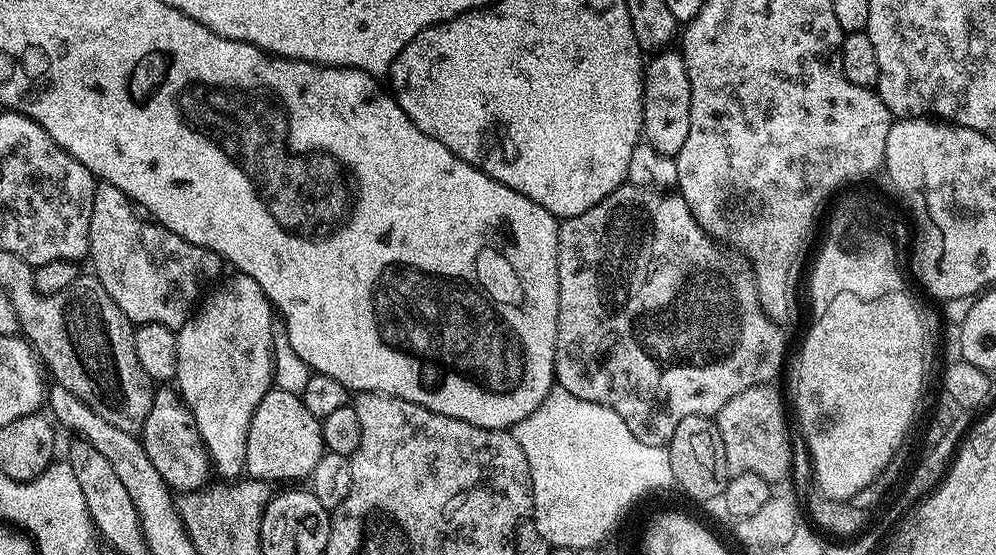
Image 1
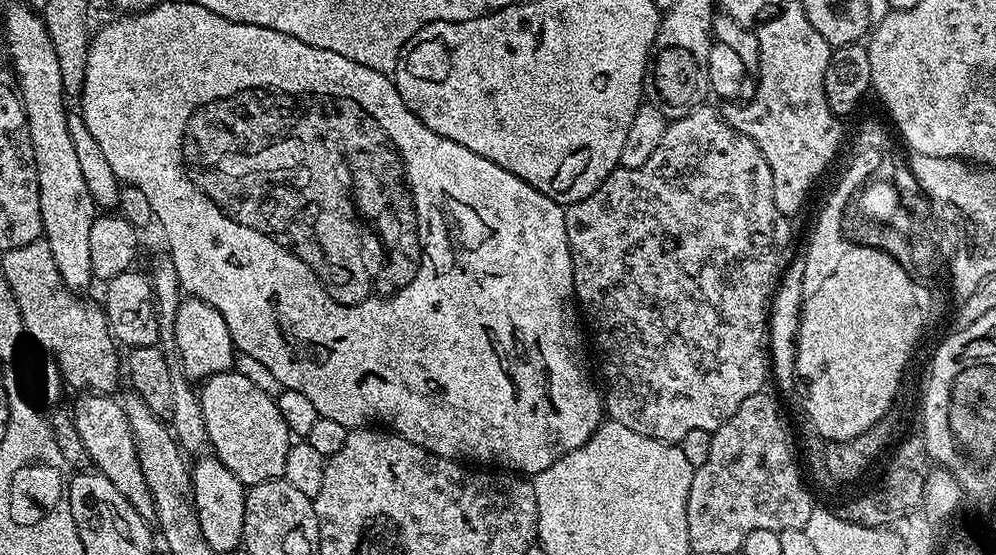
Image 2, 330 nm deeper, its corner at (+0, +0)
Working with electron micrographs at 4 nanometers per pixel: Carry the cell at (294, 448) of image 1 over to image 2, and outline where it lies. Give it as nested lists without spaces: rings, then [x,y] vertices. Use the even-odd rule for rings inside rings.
[[[235,370],[208,377],[201,388],[198,395],[205,418],[207,443],[216,459],[246,486],[281,479],[290,447],[290,433],[286,422],[282,422],[282,414],[278,414],[275,399],[262,394],[254,382],[242,378],[242,374]]]

